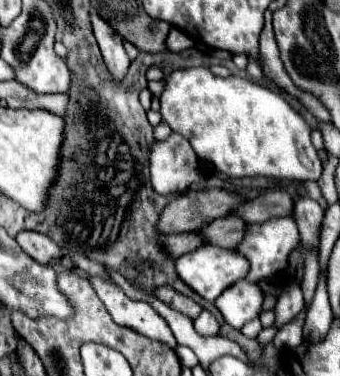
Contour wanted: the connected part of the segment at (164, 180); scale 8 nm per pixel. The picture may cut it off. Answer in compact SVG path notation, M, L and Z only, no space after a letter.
M171 134L163 142L155 142L151 150L151 184L157 194L175 194L175 192L185 192L193 182L205 180L203 174L199 172L197 164L197 154L189 146L185 138L179 134Z

